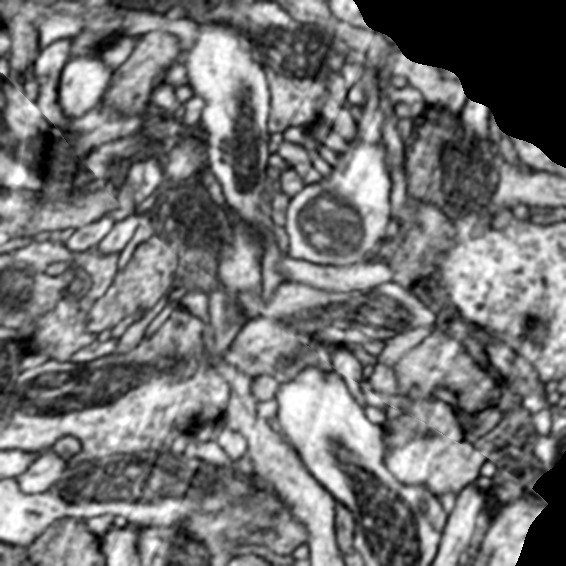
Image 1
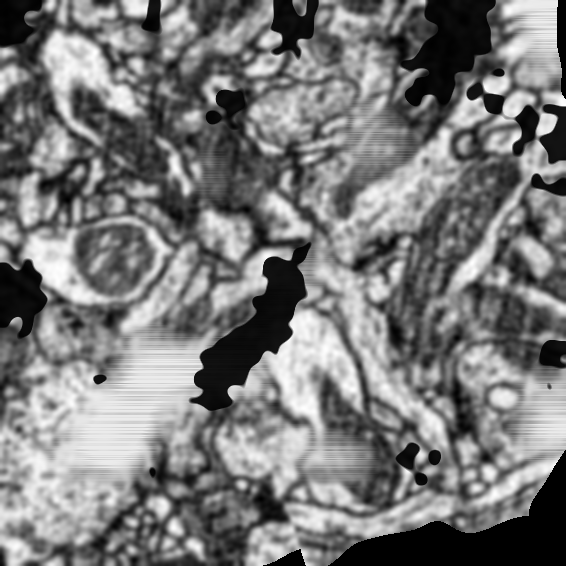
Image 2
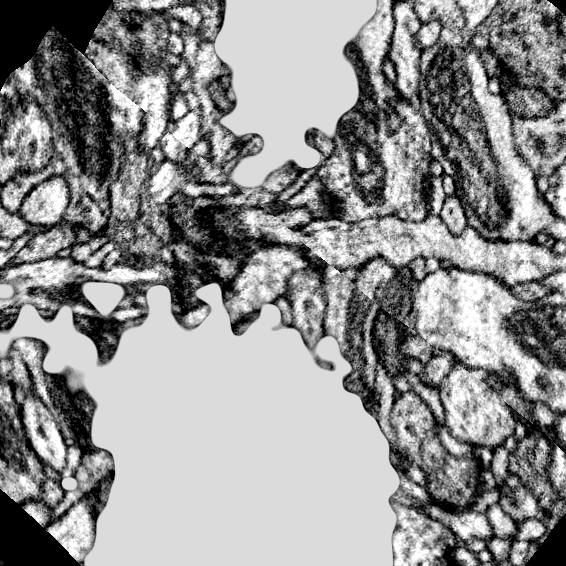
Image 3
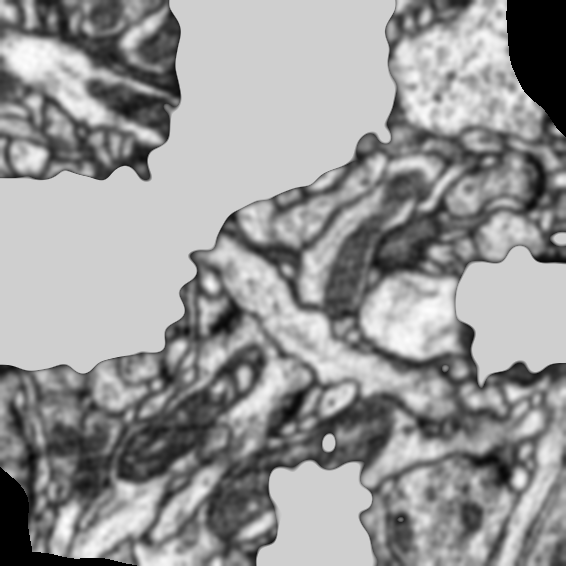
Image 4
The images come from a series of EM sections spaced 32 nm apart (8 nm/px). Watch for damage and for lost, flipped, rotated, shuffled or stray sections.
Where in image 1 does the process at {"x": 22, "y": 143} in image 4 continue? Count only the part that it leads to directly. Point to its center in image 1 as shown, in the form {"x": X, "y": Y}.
{"x": 83, "y": 81}

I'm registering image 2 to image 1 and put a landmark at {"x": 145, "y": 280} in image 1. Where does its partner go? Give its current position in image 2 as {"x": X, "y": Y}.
{"x": 294, "y": 118}

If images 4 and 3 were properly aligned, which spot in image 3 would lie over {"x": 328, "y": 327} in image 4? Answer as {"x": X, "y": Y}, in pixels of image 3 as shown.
{"x": 409, "y": 259}

